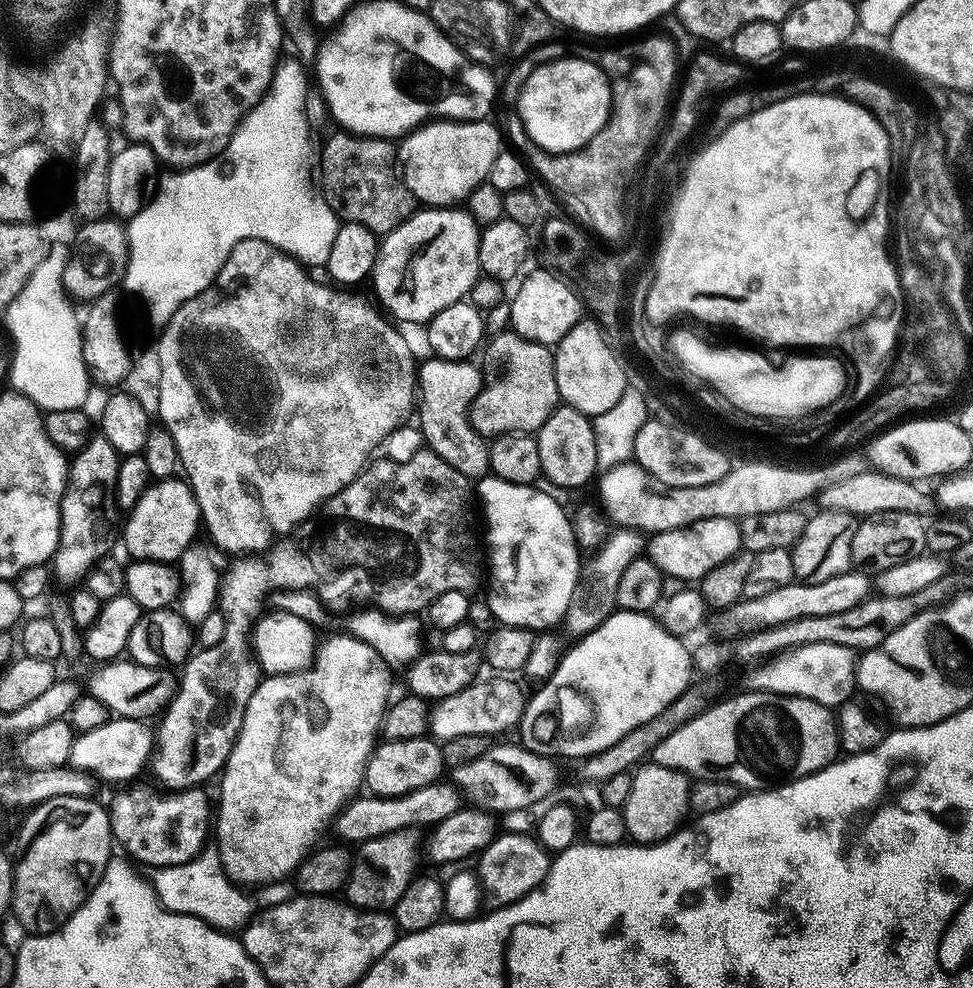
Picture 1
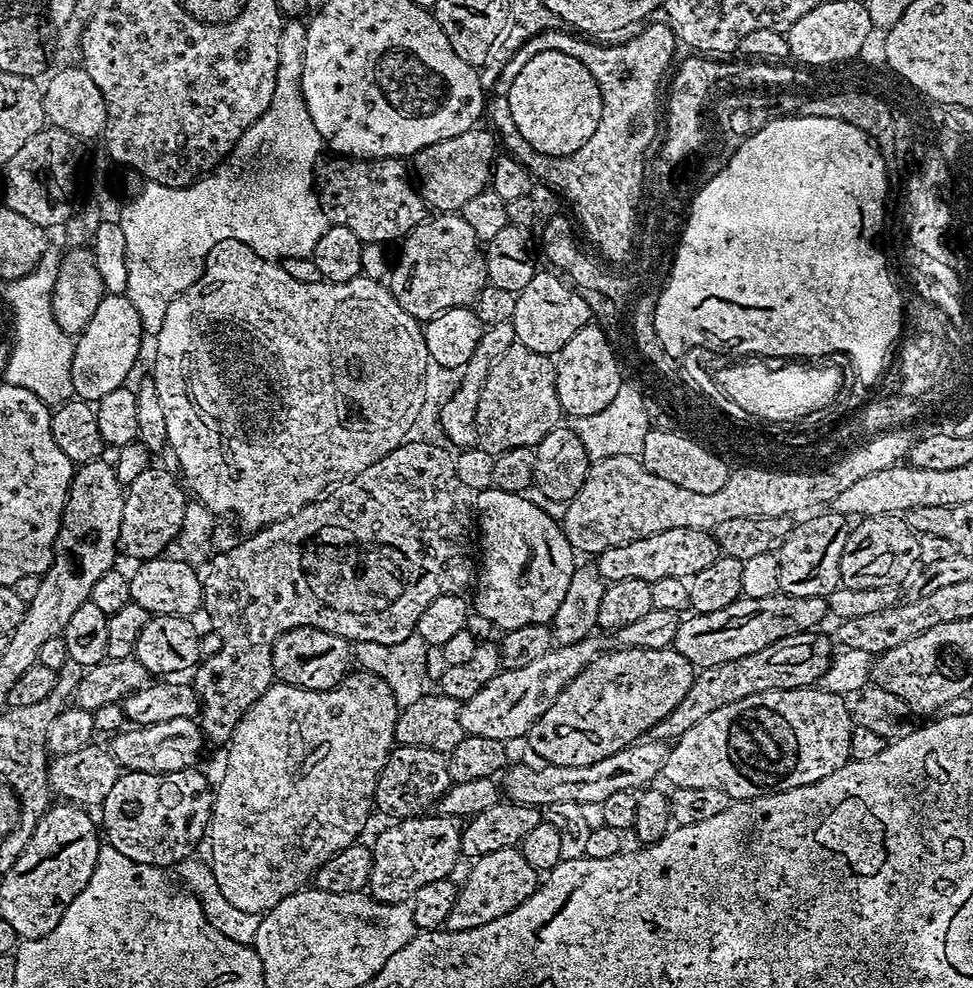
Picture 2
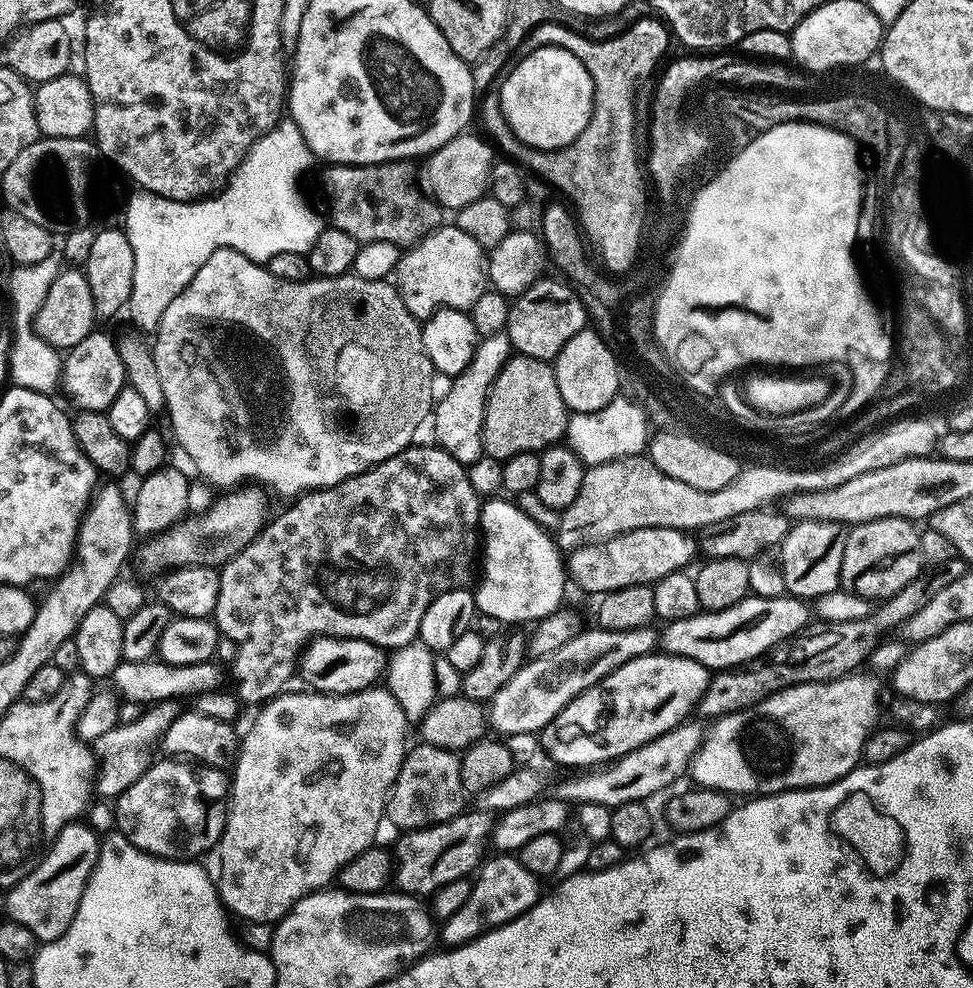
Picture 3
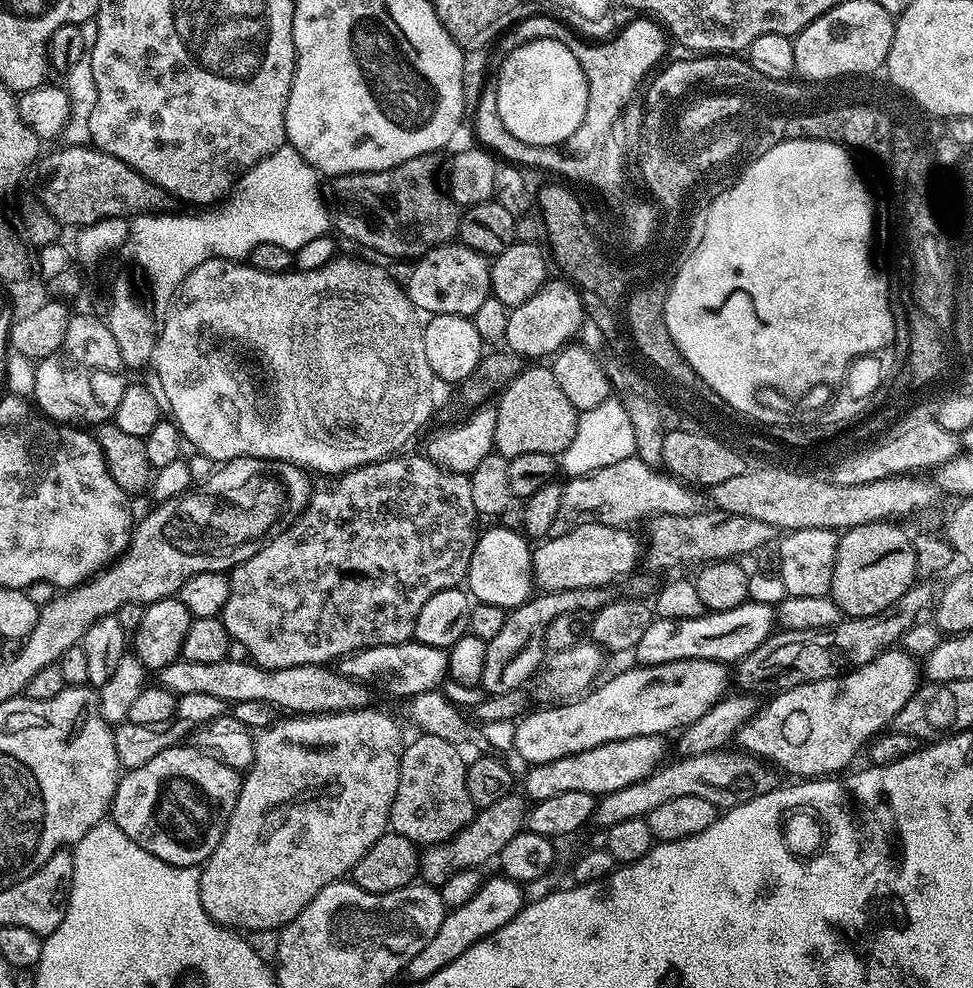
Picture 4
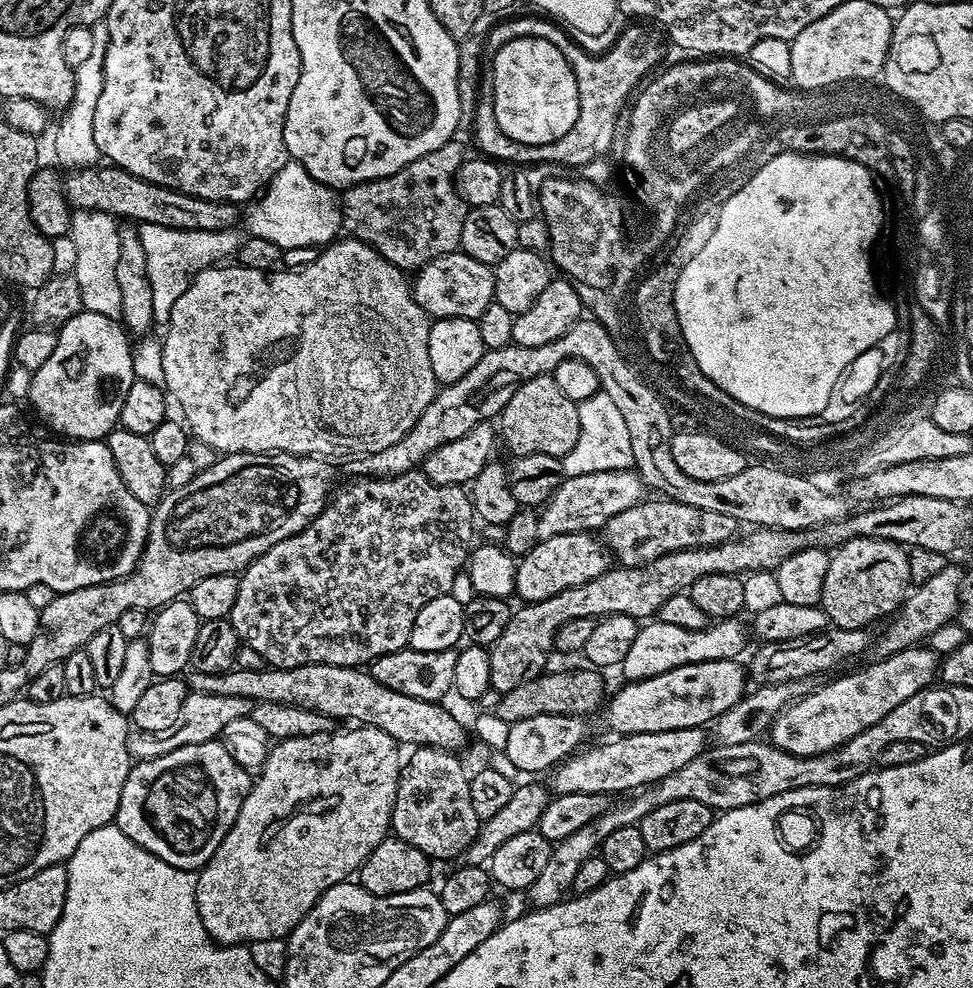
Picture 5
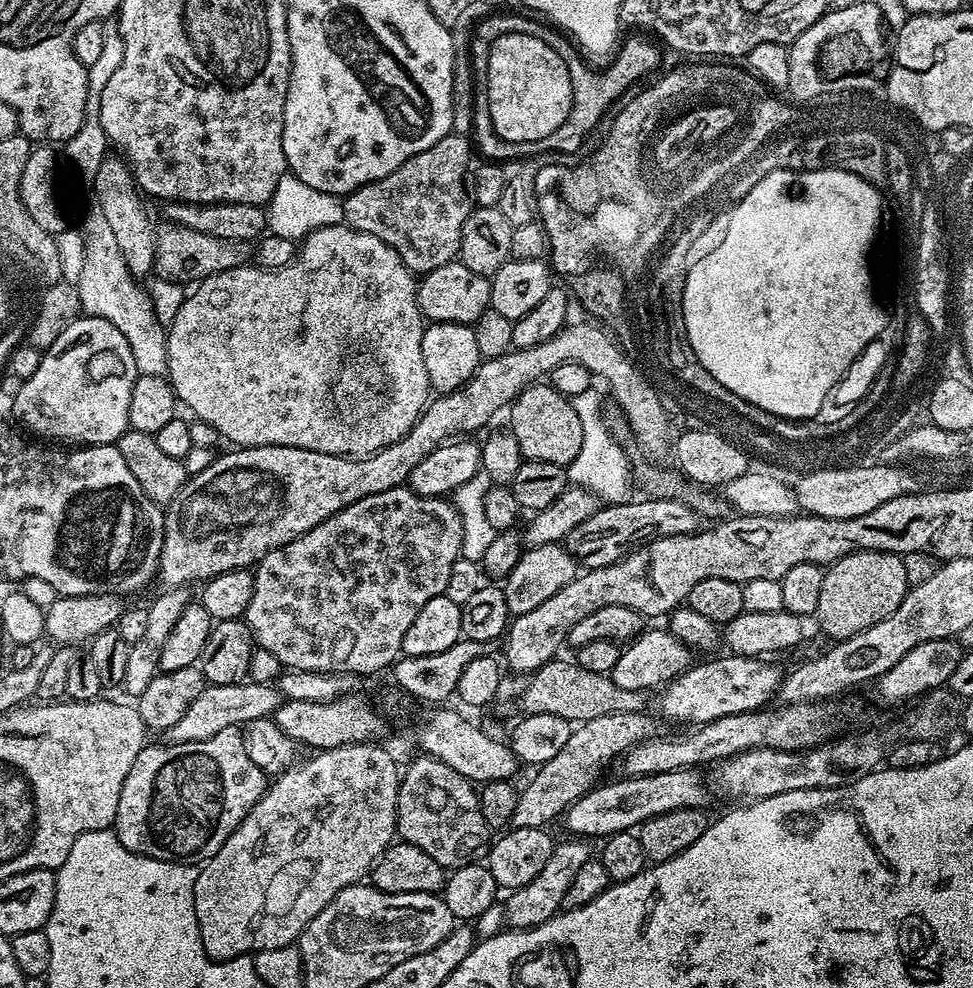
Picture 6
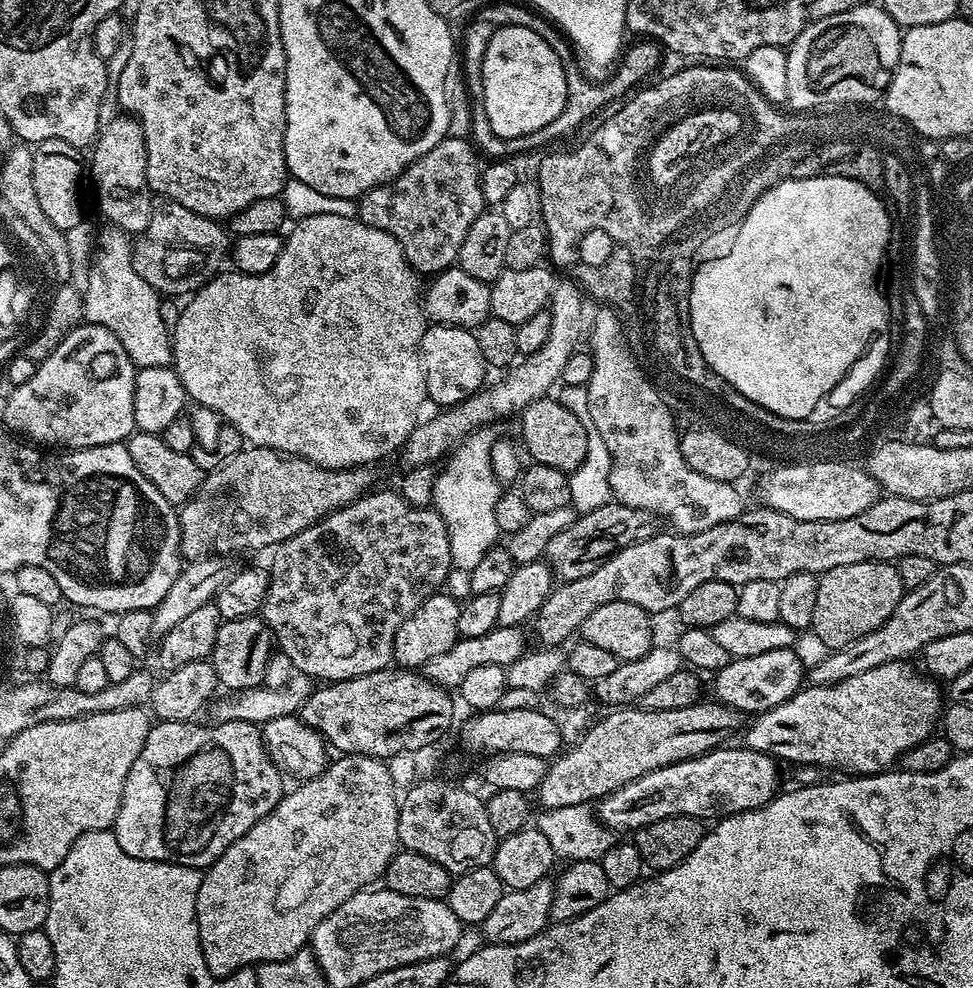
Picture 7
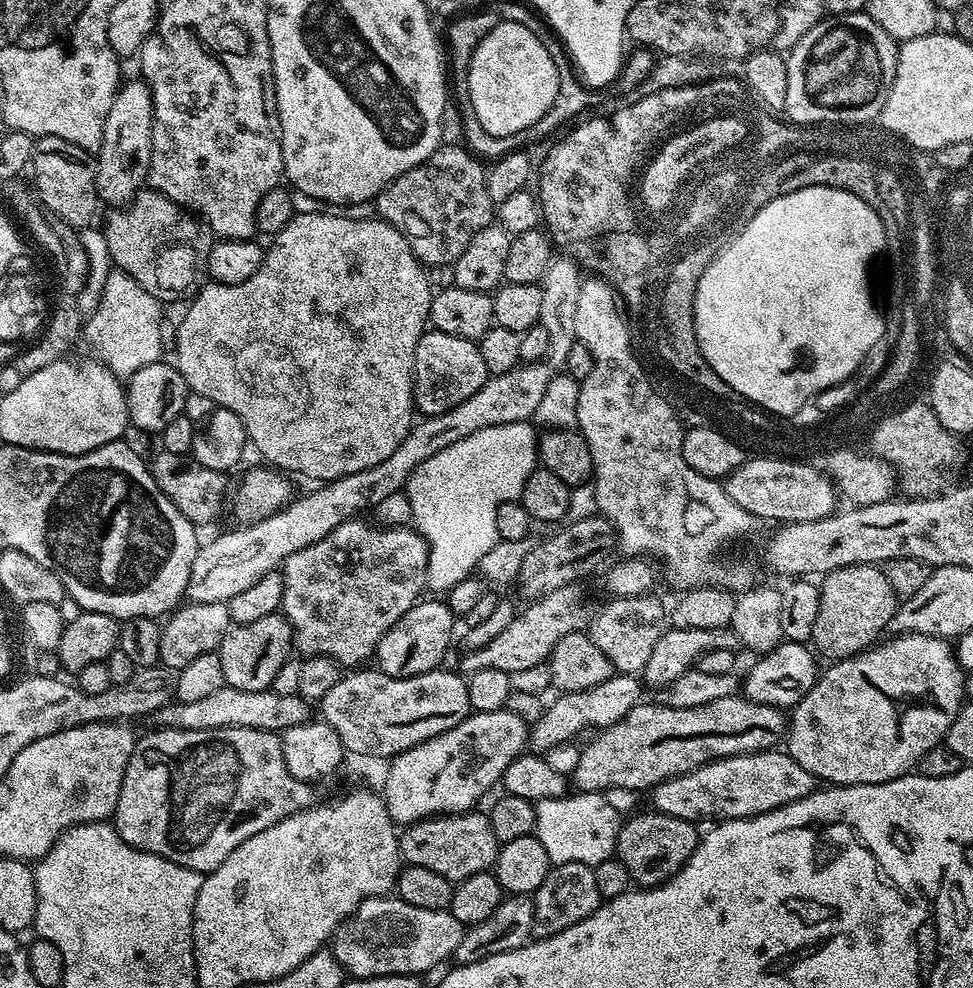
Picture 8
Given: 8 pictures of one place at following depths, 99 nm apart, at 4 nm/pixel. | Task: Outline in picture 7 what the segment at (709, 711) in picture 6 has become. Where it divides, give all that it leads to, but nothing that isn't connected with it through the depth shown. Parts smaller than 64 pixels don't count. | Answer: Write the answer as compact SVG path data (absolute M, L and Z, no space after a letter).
M790 647L754 654L754 658L733 658L721 672L715 673L715 699L741 714L759 714L786 702L806 684L806 664L800 661L796 651L795 647Z

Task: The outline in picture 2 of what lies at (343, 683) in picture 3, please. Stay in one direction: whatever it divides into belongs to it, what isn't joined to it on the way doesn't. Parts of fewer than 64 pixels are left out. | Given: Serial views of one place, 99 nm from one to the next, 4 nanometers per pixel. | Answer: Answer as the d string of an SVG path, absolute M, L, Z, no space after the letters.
M292 628L276 639L272 668L285 684L297 684L306 690L337 688L353 671L353 645L338 634L317 628Z

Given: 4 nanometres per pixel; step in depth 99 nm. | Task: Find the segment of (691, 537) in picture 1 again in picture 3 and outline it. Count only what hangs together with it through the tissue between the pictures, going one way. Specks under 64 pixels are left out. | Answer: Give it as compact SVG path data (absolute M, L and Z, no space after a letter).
M639 528L611 536L595 544L581 544L571 549L566 560L566 572L584 592L603 594L635 584L653 585L666 574L683 572L689 566L692 555L698 552L698 544L683 528Z

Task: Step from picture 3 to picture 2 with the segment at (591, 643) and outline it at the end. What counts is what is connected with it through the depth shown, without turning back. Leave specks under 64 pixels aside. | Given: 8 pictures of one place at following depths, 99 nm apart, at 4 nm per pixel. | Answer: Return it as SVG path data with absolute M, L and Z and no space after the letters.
M652 608L650 614L638 618L638 622L615 629L611 635L593 634L573 644L553 647L543 658L537 658L526 666L504 668L490 682L479 685L468 701L463 701L460 717L465 733L482 738L498 738L505 742L513 742L519 736L520 739L527 737L534 722L538 722L538 718L562 694L562 690L566 690L570 681L578 678L578 674L582 674L582 670L590 667L599 656L618 648L662 650L673 647L680 621L681 617L674 610Z

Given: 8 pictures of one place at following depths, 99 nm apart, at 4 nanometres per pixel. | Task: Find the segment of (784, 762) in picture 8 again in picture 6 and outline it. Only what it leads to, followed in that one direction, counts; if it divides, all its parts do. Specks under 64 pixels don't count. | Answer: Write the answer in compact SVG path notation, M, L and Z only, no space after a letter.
M679 768L673 772L619 778L620 780L614 781L613 784L601 783L566 809L562 823L572 831L569 833L577 837L607 838L616 832L639 829L640 825L645 824L650 818L666 814L670 810L703 809L704 803L710 800L710 791L705 777L700 777L698 773L696 768Z

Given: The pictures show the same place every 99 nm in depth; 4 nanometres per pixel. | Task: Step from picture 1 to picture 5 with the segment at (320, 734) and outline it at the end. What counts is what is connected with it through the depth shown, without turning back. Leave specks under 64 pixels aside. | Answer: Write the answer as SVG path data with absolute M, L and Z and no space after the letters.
M348 726L345 732L333 730L323 736L294 736L289 740L282 740L273 743L268 749L268 757L264 763L263 768L259 769L258 775L252 781L252 789L246 794L246 798L242 802L242 810L238 810L238 818L234 818L234 826L232 830L226 834L226 838L218 846L218 850L214 850L214 854L210 857L204 867L199 869L198 877L196 880L196 901L200 903L198 906L198 914L202 918L202 926L206 926L206 930L211 934L212 939L217 944L243 944L245 946L251 945L254 940L265 940L266 938L278 938L279 940L285 939L293 930L298 926L298 922L302 922L302 918L306 918L306 914L312 907L319 902L322 894L326 894L326 890L330 890L336 884L343 884L349 879L348 876L357 871L360 863L368 857L370 850L374 850L374 846L378 846L378 842L382 842L384 837L389 835L392 827L392 811L394 810L394 798L398 790L398 782L400 781L400 769L402 767L402 755L400 756L401 749L398 747L396 740L390 738L390 734L386 734L380 728L371 726Z

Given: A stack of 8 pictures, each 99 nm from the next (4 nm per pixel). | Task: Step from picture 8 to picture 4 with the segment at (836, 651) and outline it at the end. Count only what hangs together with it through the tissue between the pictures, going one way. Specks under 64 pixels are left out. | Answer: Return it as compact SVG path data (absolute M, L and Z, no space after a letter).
M879 520L862 526L854 526L841 535L838 554L834 562L830 595L845 617L878 614L882 610L886 610L886 606L894 606L894 602L898 602L898 598L902 598L902 594L906 594L906 590L910 590L913 584L917 583L912 536L904 533L899 528L900 526L896 522Z

